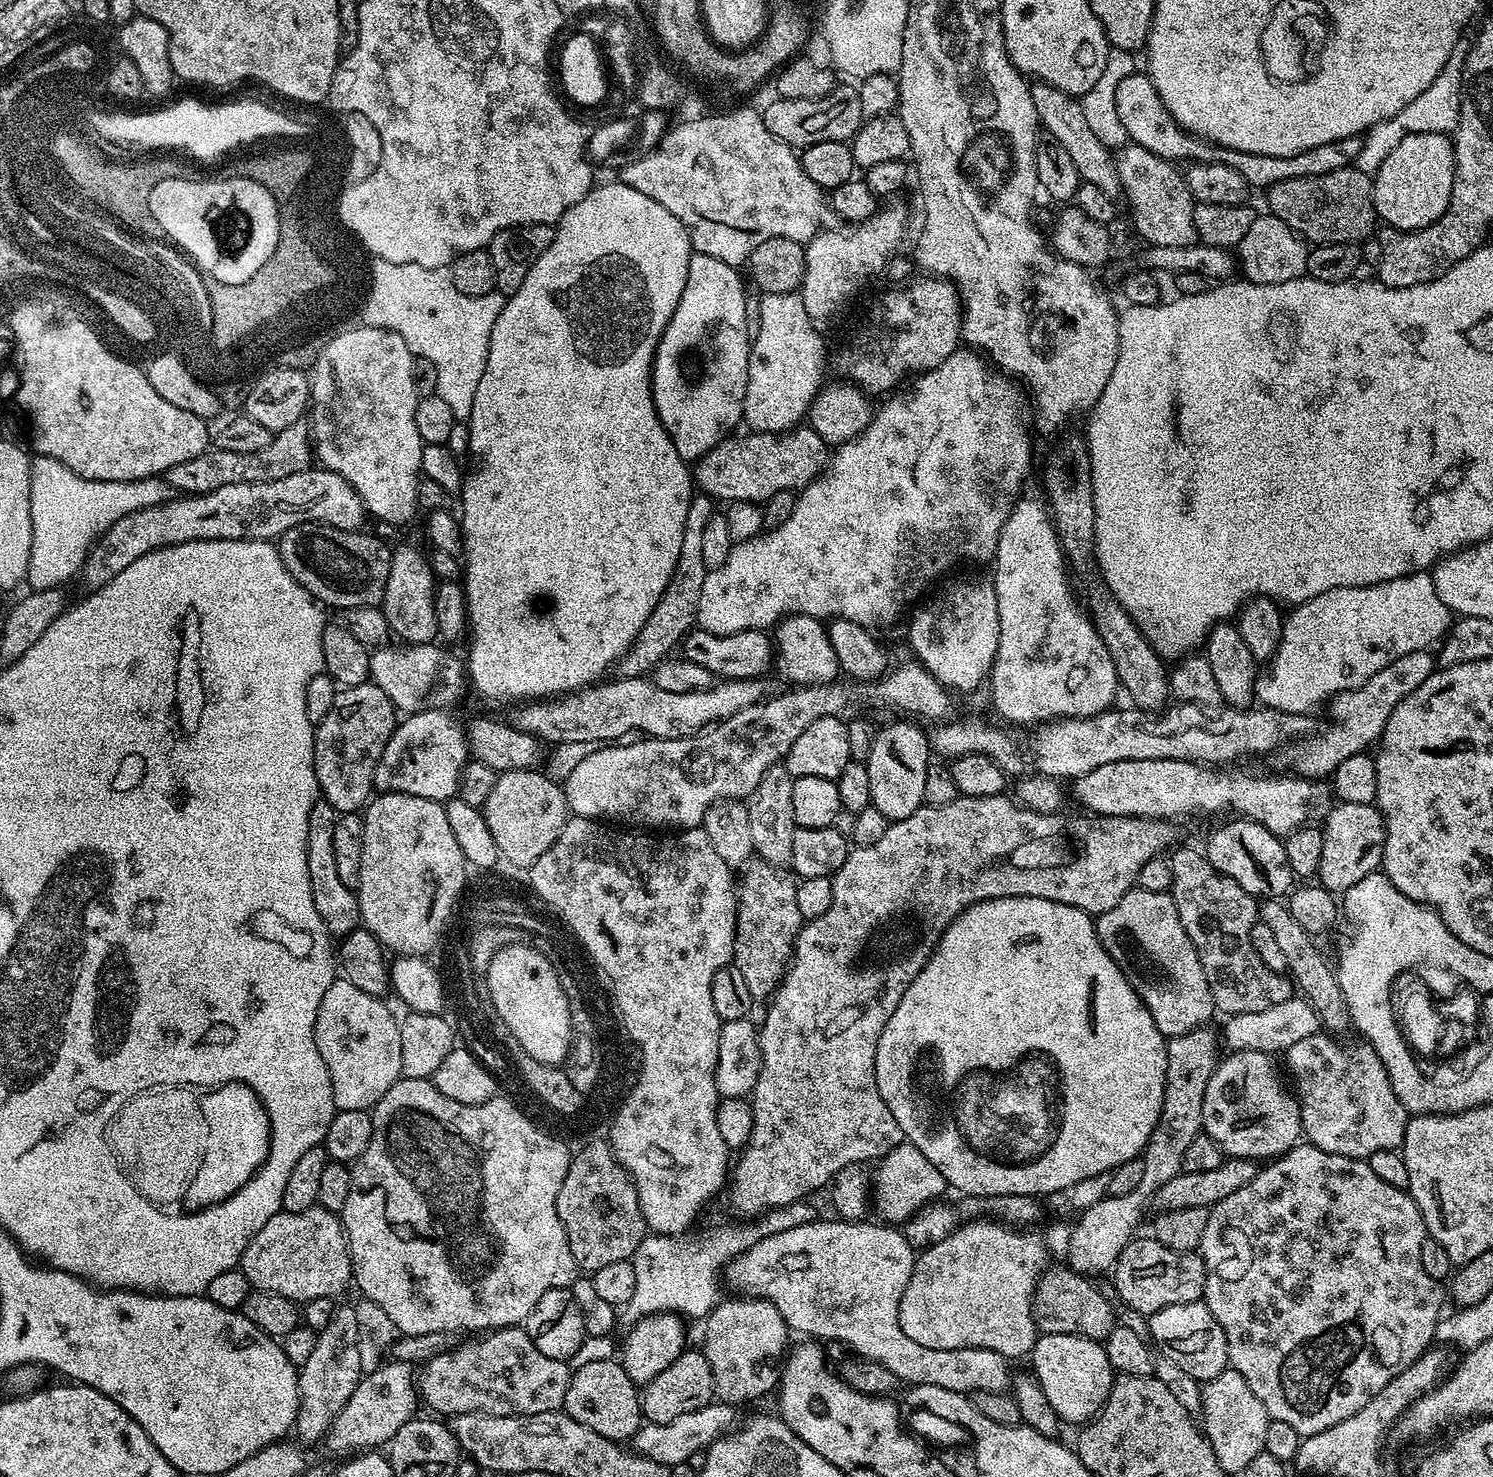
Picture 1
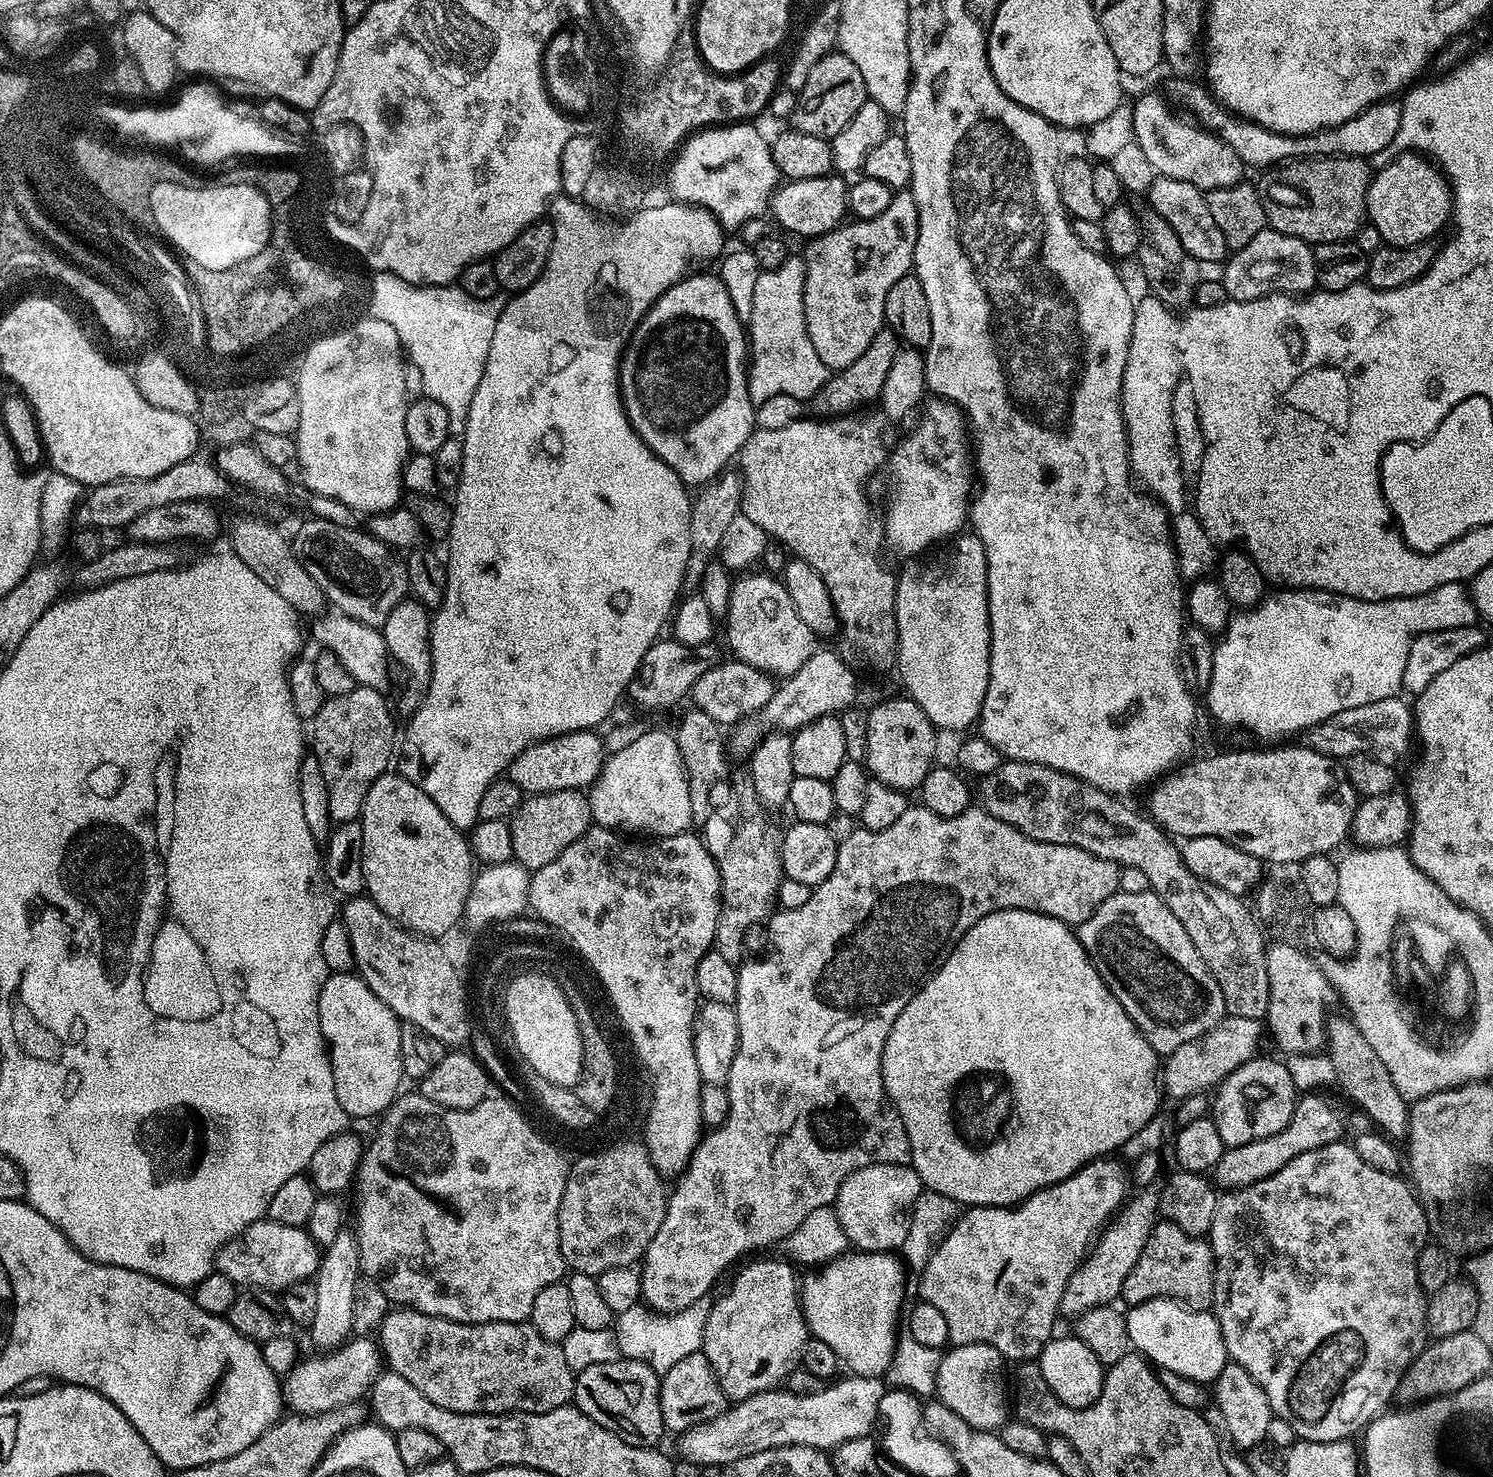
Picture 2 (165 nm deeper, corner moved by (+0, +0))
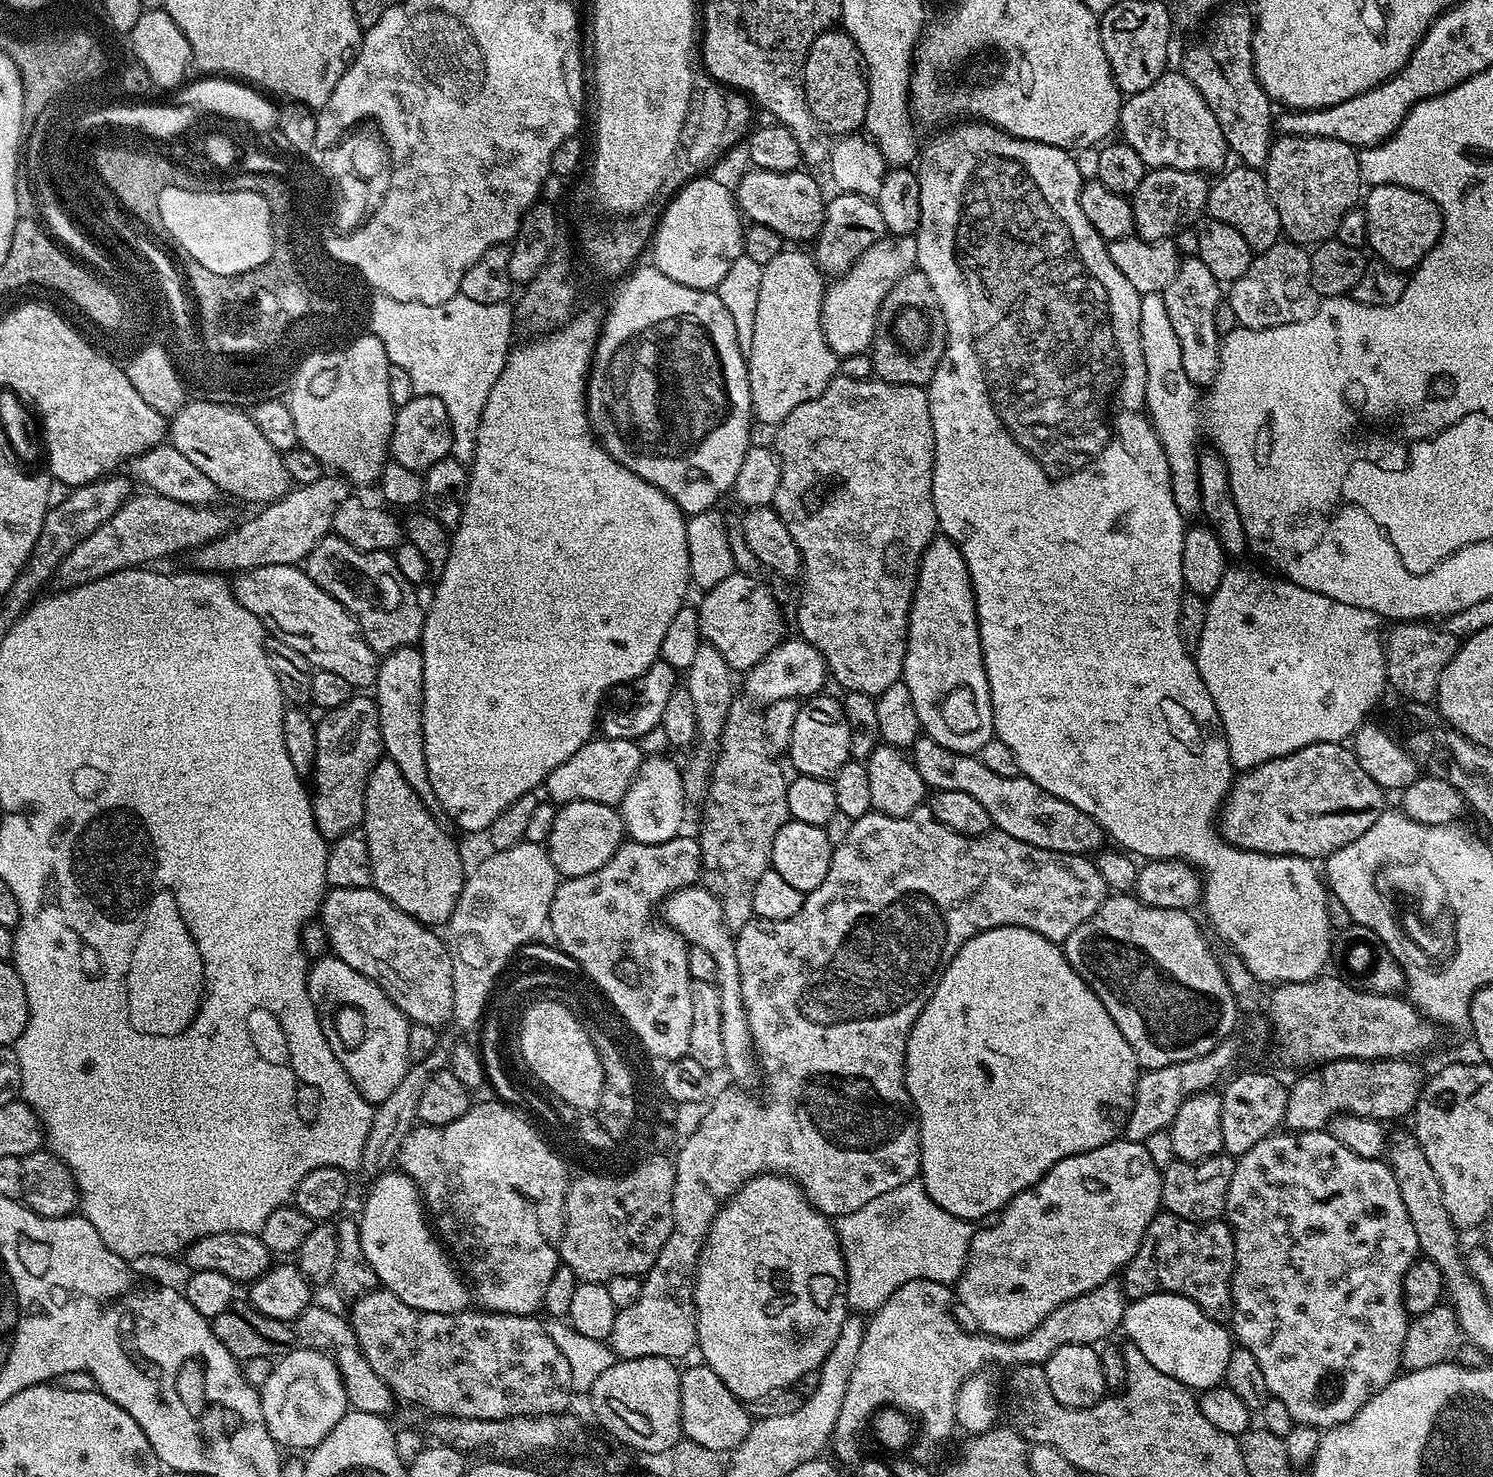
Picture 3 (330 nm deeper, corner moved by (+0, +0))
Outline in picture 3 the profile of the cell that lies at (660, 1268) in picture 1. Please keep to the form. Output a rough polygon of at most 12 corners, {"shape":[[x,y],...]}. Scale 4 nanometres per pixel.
{"shape":[[919,1178],[835,1217],[848,1306],[955,1285],[969,1221]]}

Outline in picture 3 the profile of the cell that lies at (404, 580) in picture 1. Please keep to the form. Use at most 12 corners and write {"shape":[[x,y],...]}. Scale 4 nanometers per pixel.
{"shape":[[424,653],[379,661],[374,699],[383,755],[439,817],[426,770]]}

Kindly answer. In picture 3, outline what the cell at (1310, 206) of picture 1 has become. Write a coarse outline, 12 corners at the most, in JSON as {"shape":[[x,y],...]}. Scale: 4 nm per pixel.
{"shape":[[1277,135],[1262,171],[1283,235],[1333,239],[1362,200],[1357,149]]}

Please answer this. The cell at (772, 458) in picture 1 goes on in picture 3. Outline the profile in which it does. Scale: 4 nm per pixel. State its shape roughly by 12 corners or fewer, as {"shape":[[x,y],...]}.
{"shape":[[837,374],[775,432],[799,635],[904,675],[938,532],[919,384]]}

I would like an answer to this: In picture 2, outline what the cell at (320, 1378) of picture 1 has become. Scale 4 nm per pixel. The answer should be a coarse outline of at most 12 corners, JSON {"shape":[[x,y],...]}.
{"shape":[[355,1231],[323,1249],[310,1325],[317,1349],[349,1339],[362,1276]]}

